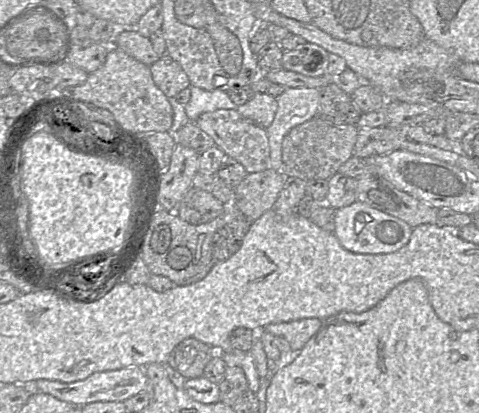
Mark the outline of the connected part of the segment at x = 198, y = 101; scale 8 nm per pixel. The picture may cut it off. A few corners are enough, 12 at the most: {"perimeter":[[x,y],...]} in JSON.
{"perimeter":[[190,86],[185,105],[189,121],[206,112],[238,106],[227,91]]}

